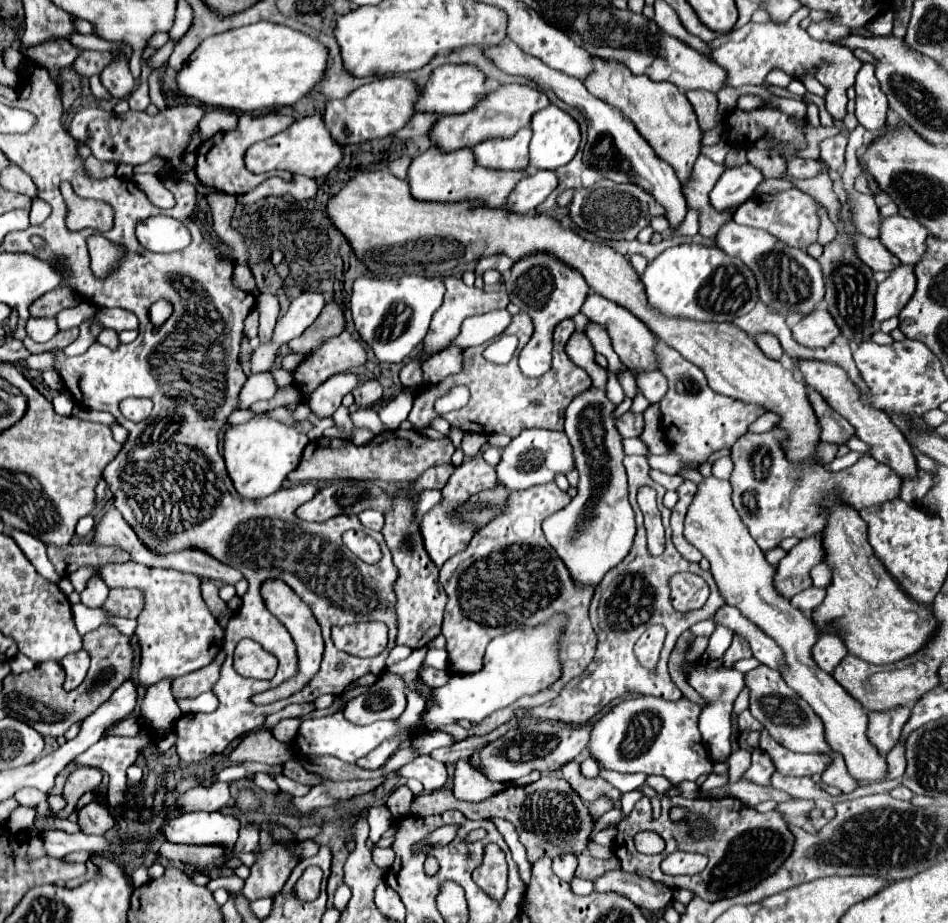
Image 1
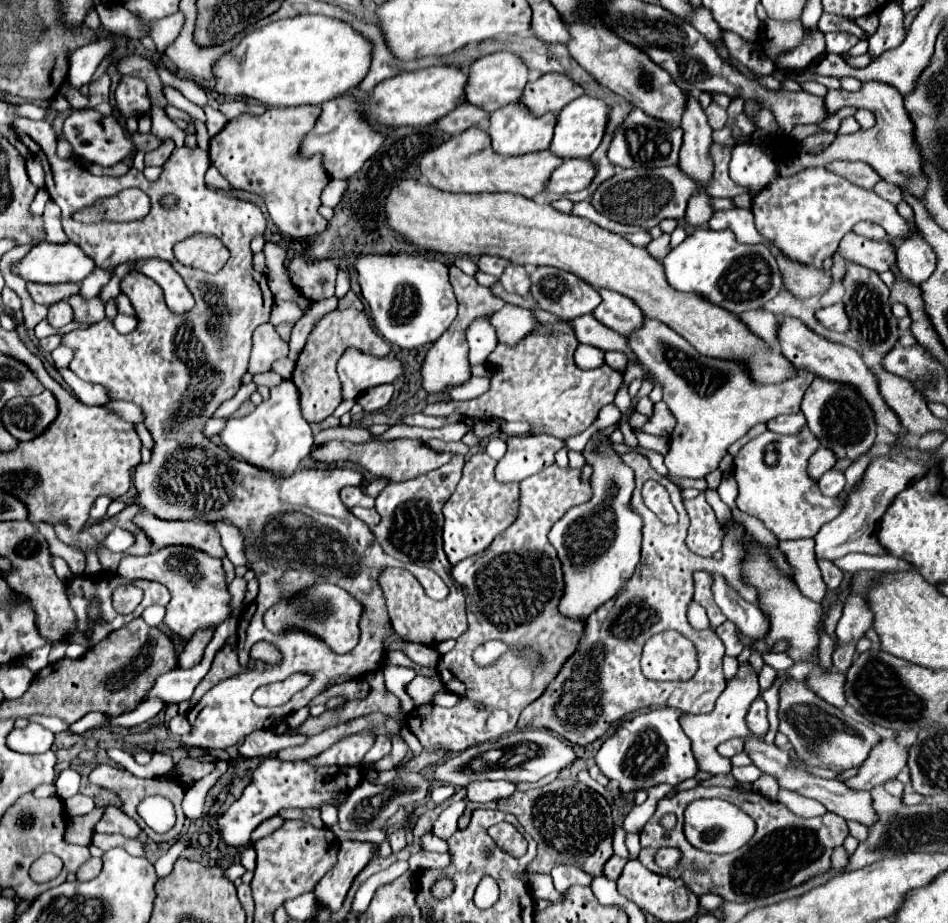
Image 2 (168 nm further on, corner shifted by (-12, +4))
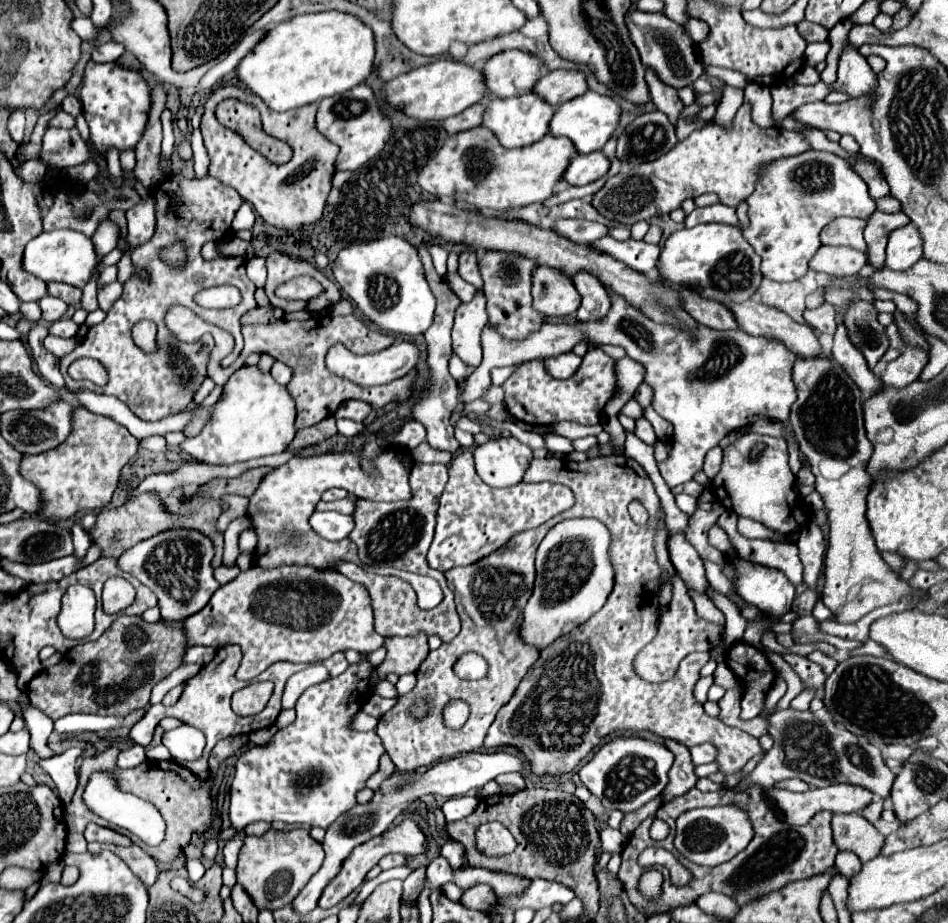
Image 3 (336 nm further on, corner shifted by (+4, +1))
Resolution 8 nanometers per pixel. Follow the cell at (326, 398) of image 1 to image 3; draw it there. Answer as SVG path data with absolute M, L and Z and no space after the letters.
M406 340L396 342L396 344L392 344L392 346L386 348L386 350L380 350L380 352L374 352L374 354L366 354L366 356L352 354L352 352L348 352L342 344L336 344L336 346L328 352L326 364L328 364L328 368L330 368L334 374L338 374L338 376L342 376L342 378L348 378L348 380L352 380L352 382L356 382L356 384L360 384L360 386L372 386L372 384L388 384L388 382L392 382L392 380L396 380L396 378L406 376L406 374L416 366L418 358L420 358L418 346L416 346L414 342L406 342Z

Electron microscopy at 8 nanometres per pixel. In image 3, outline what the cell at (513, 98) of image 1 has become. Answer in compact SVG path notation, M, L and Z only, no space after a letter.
M552 70L546 76L542 76L534 92L542 94L552 106L564 104L588 92L586 74L582 70Z

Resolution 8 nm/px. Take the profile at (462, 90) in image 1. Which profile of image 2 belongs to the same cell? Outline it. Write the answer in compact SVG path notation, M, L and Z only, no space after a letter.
M504 51L492 53L486 57L480 57L478 61L474 61L470 65L468 81L464 87L464 101L486 109L488 113L494 113L496 109L518 101L526 83L528 83L528 69L524 67L524 63L516 55L504 53Z

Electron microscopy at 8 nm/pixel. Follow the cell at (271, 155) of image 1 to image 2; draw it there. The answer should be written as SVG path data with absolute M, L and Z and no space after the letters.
M342 95L342 97L322 103L322 113L320 113L314 129L302 139L298 153L302 159L320 155L322 165L332 179L348 179L364 165L366 159L370 159L380 149L382 141L384 141L384 137L380 133L376 133L362 119L358 99L350 97L350 95Z

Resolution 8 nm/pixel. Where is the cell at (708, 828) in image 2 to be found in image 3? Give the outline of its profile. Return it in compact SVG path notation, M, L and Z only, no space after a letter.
M726 804L726 806L696 808L684 812L684 816L676 820L674 848L694 864L714 866L732 860L736 852L742 852L752 838L754 838L754 830L748 812L738 808L736 804Z

